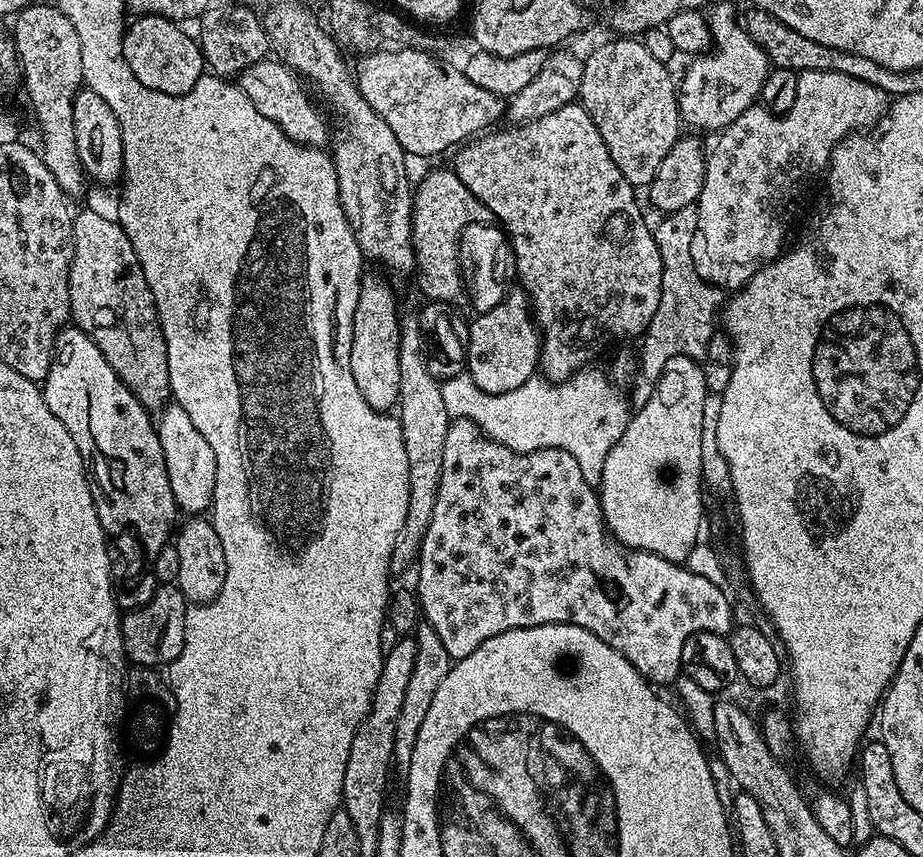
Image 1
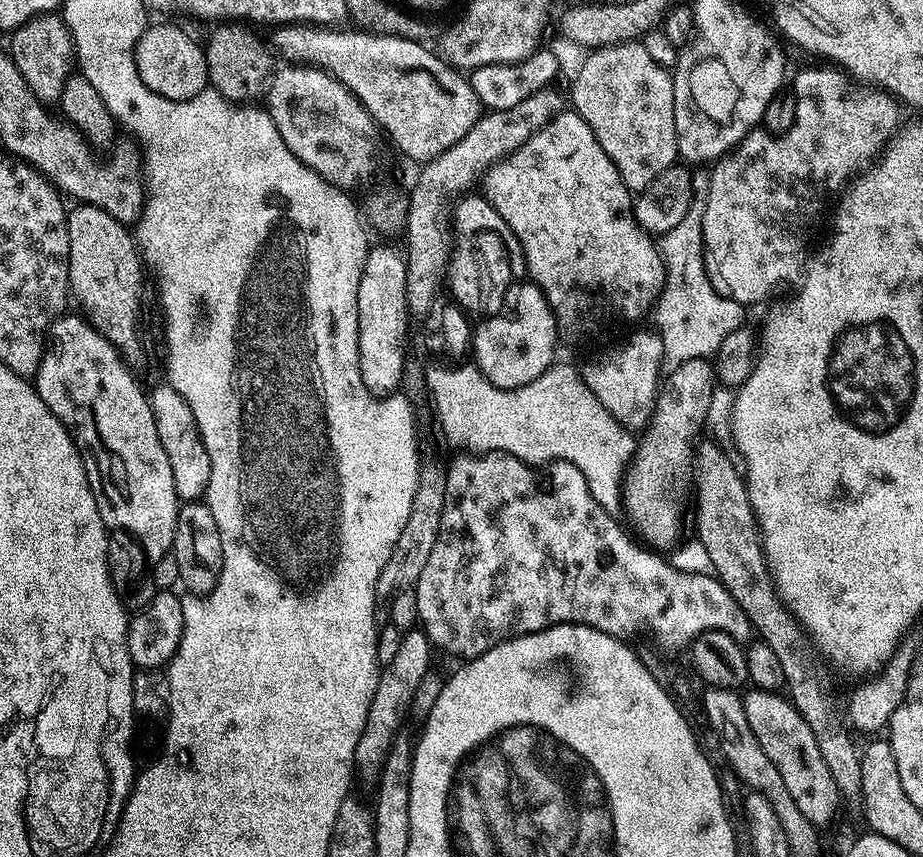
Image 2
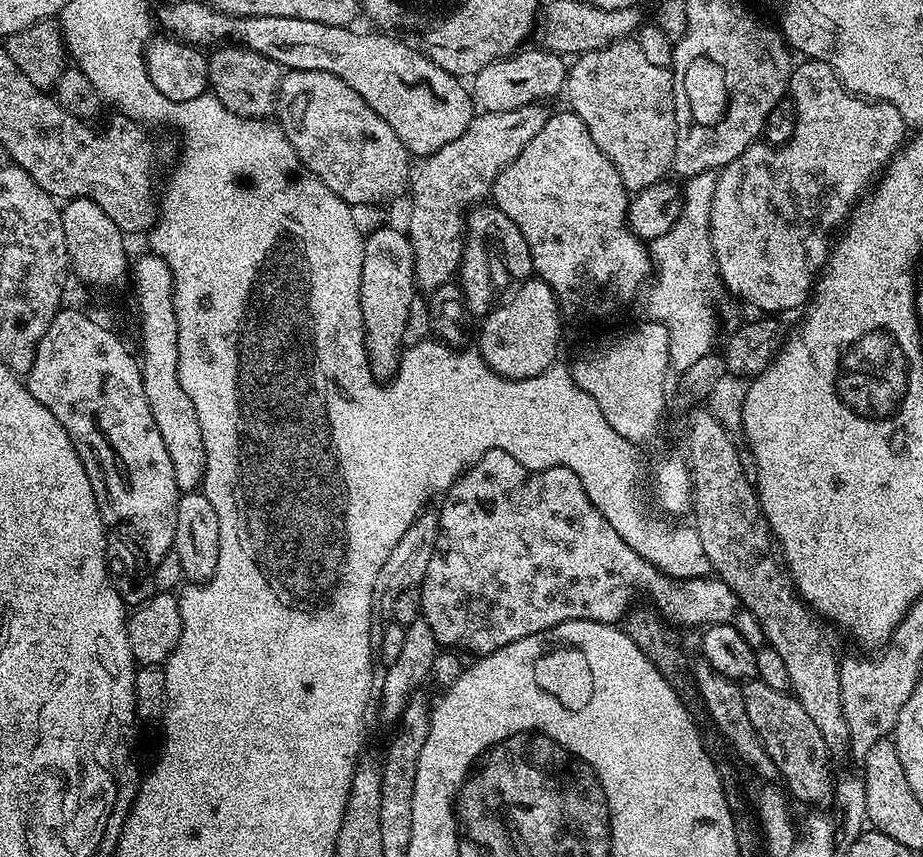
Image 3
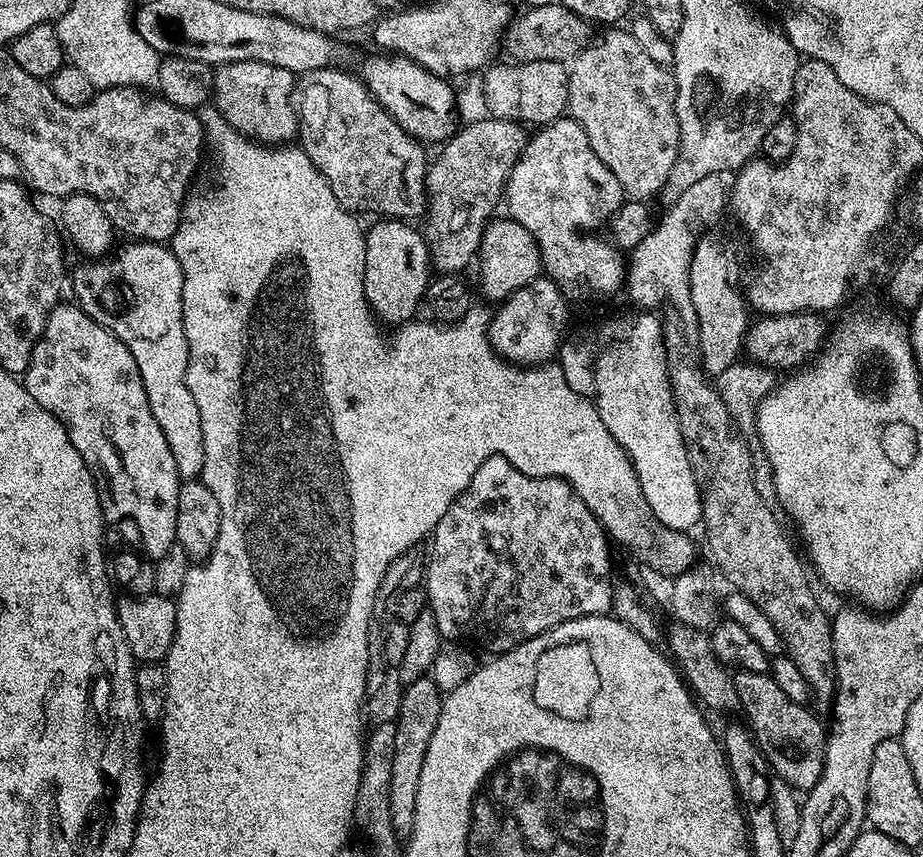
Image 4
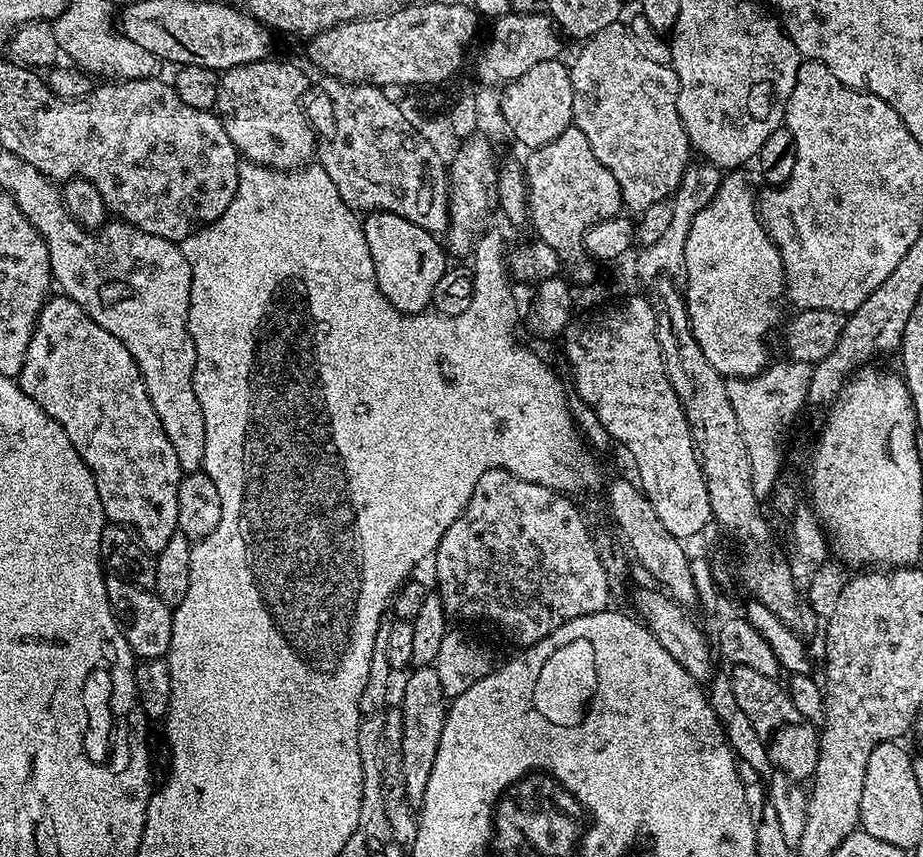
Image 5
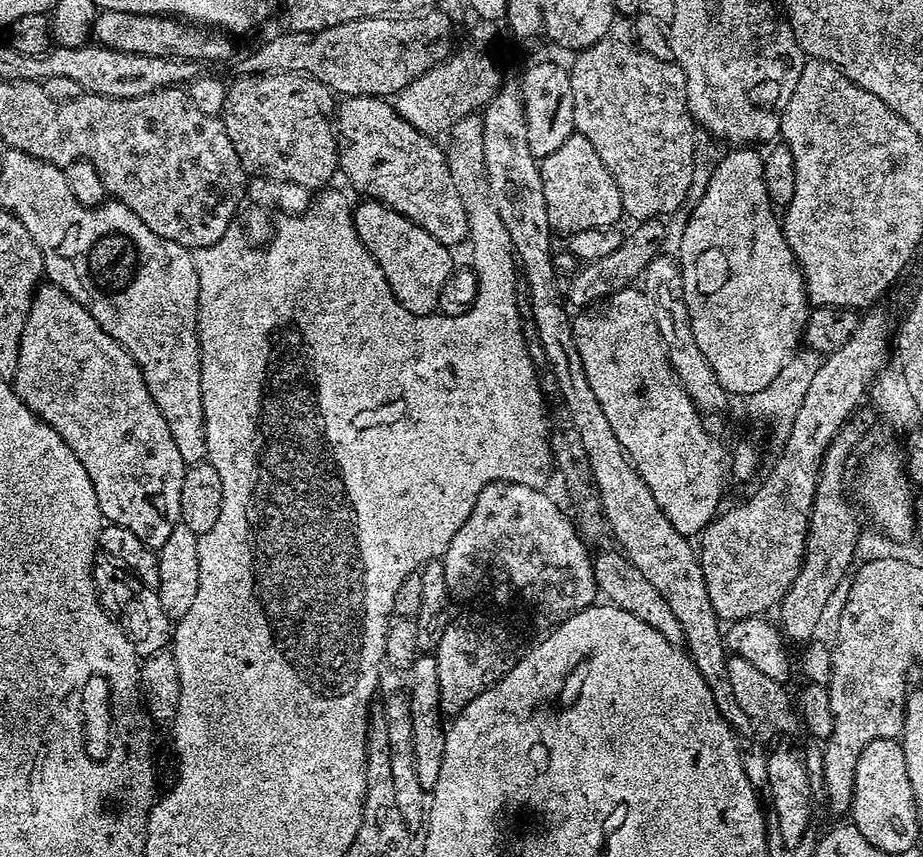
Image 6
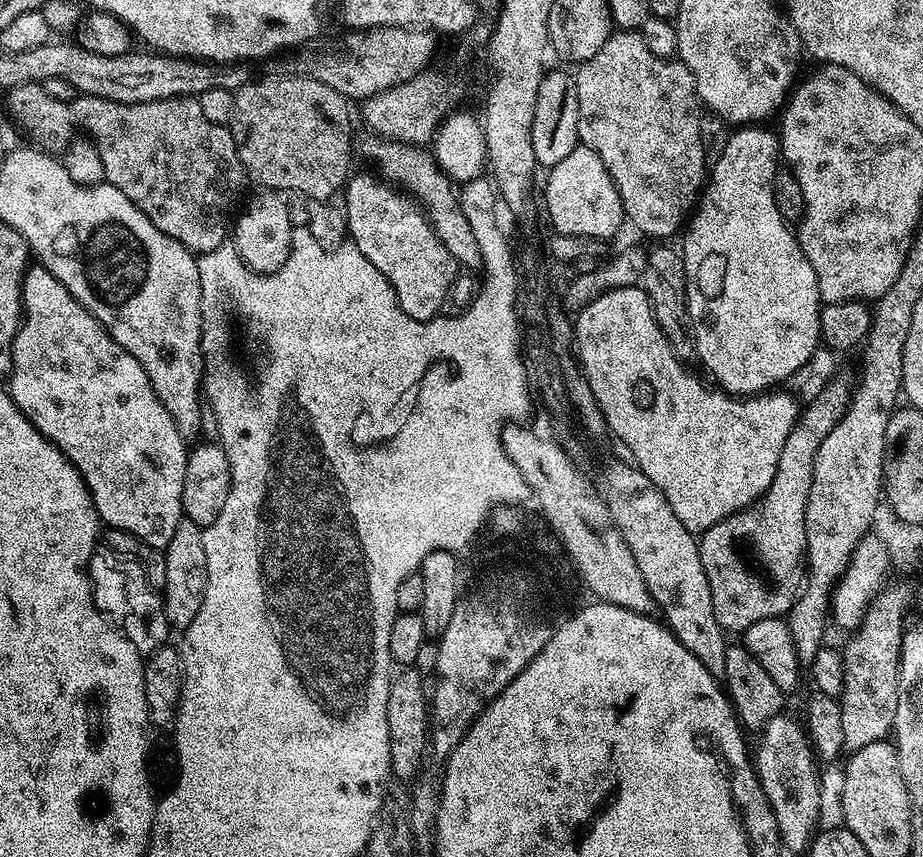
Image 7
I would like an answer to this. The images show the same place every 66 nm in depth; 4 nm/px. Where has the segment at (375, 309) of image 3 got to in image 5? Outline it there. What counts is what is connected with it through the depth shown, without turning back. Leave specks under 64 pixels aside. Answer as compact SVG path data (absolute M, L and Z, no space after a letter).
M373 212L363 217L362 223L366 246L370 246L370 258L376 263L374 274L378 290L382 290L399 312L423 313L431 305L438 278L446 271L446 252L441 241L439 244L433 233L422 230L422 226L414 226L414 222L406 222L406 218L398 214Z

